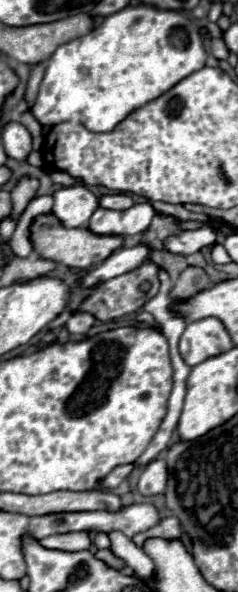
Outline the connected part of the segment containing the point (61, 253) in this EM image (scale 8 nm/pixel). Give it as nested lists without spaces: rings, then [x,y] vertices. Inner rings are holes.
[[[42,214],[34,218],[34,222],[30,224],[30,240],[34,244],[34,252],[40,258],[84,270],[104,262],[116,248],[122,246],[120,236],[98,236],[92,234],[88,228],[64,228],[54,214]]]

